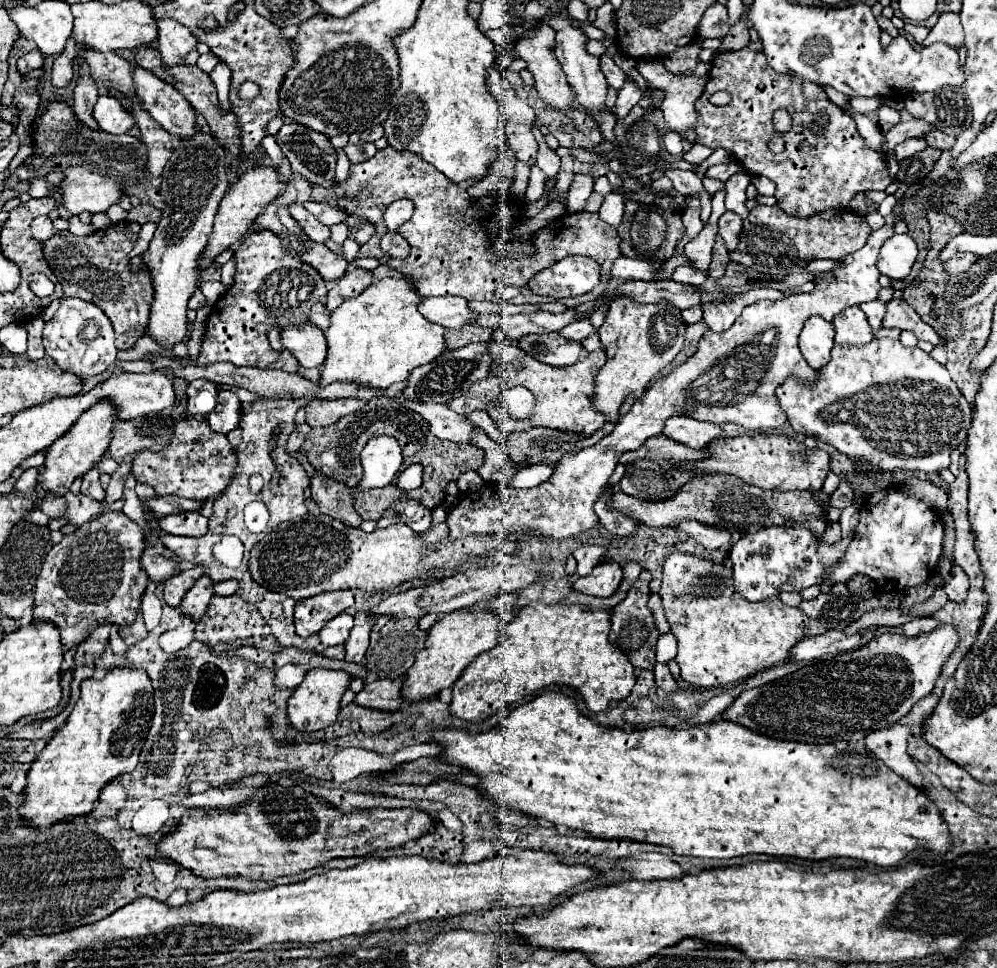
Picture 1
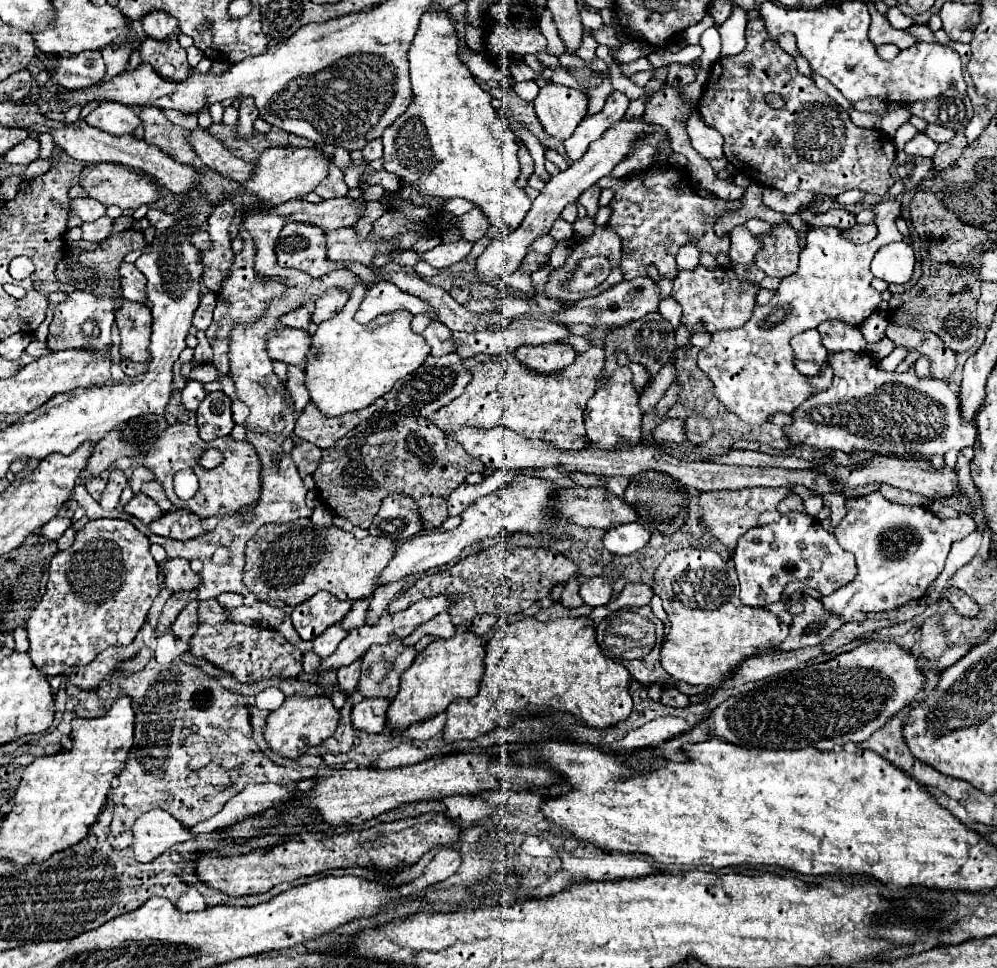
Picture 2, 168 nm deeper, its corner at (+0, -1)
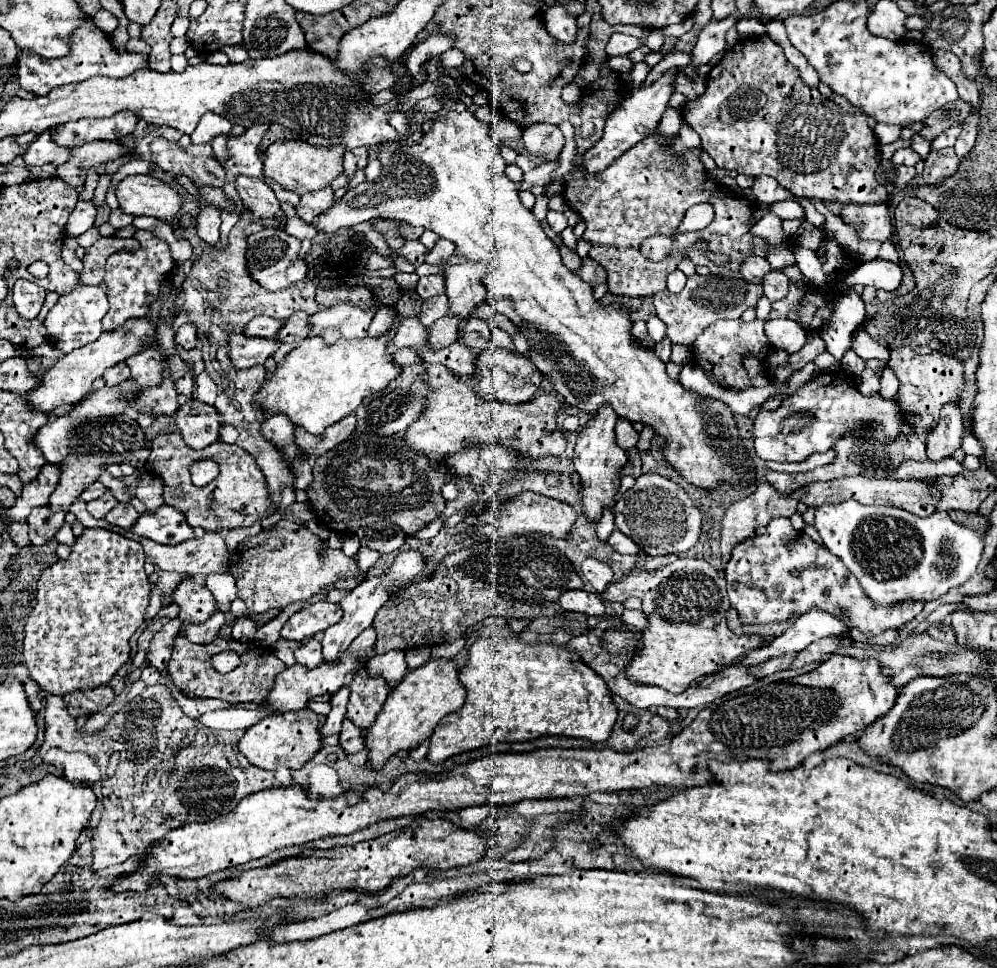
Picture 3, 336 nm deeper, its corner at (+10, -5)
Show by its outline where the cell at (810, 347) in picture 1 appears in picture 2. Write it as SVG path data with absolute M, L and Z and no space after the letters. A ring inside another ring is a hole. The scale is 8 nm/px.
M808 329L804 333L798 333L790 339L790 345L794 349L794 355L802 361L814 361L824 363L828 357L828 351L820 343L820 335L816 329Z

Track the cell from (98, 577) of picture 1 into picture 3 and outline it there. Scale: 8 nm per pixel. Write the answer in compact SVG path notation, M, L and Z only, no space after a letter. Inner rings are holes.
M84 529L74 541L70 557L58 559L38 579L36 605L24 627L24 665L30 677L42 691L54 695L108 683L130 657L128 641L142 625L150 591L152 587L144 571L144 551L138 541L108 529Z

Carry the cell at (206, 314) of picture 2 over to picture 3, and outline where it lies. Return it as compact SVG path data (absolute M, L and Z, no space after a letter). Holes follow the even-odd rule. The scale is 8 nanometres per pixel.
M184 323L176 329L176 343L182 345L184 349L192 349L198 345L196 339L196 325L194 323Z

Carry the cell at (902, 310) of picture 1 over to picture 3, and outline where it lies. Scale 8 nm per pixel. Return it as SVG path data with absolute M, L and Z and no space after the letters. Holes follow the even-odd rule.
M896 347L890 351L888 365L900 379L900 391L896 395L898 401L902 403L902 407L906 407L906 413L918 415L918 421L914 423L914 427L918 427L918 435L938 423L942 405L956 401L960 395L960 387L964 385L962 363L954 357L932 351L930 347Z

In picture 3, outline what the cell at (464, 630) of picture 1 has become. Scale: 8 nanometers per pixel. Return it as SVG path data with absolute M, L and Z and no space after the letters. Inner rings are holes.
M428 659L418 669L404 675L404 679L388 693L388 699L378 713L374 725L368 729L366 747L368 763L380 769L396 751L412 749L428 739L438 721L452 711L458 711L466 697L466 687L460 681L460 669L454 659Z

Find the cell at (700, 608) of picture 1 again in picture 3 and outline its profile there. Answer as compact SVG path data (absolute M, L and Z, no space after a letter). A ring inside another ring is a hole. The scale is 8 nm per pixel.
M682 557L674 563L668 563L660 569L646 571L646 569L634 569L628 577L610 583L610 587L604 591L604 599L608 601L626 601L628 597L642 599L642 611L648 615L650 625L642 631L644 637L644 649L634 657L632 663L628 663L630 679L646 683L646 685L658 685L670 693L682 693L688 689L694 681L700 677L706 677L710 673L716 673L738 659L746 657L750 651L764 645L764 637L750 633L750 635L736 635L726 625L726 613L730 605L726 603L726 579L722 571L716 571L708 561L694 559L694 557Z

